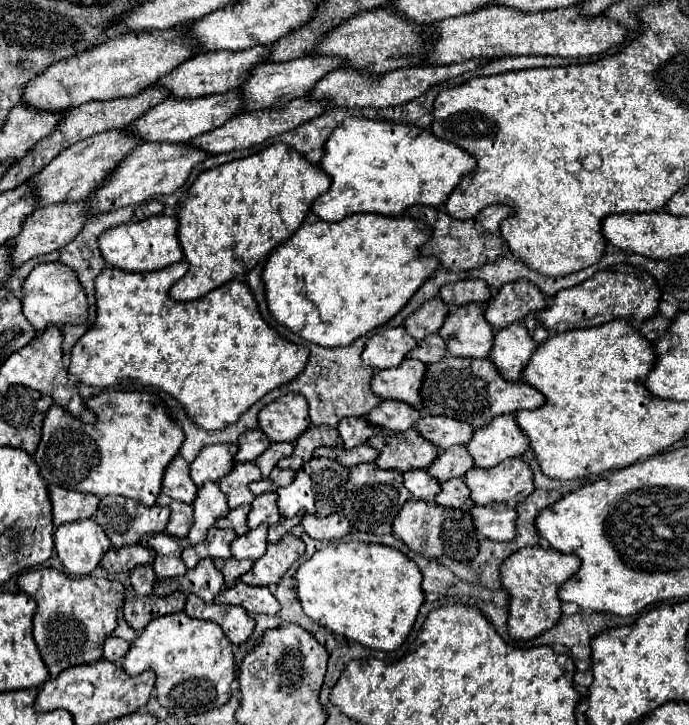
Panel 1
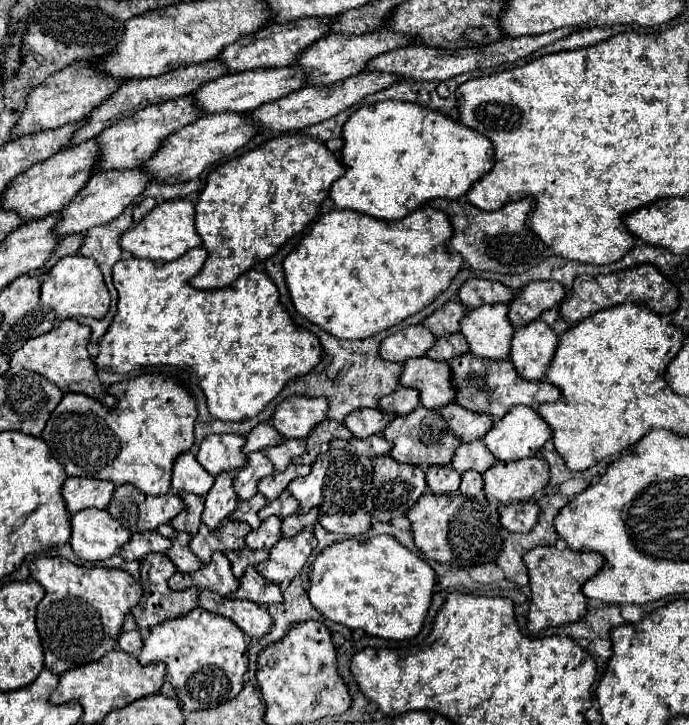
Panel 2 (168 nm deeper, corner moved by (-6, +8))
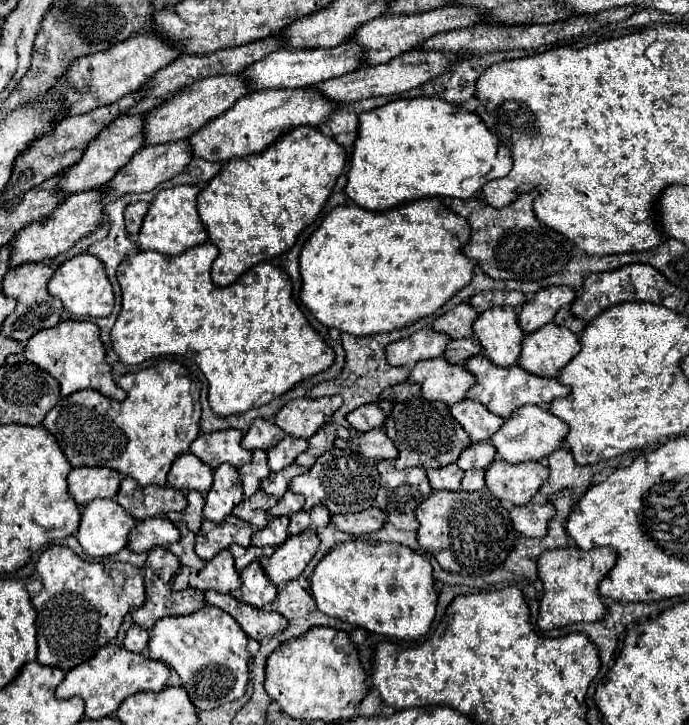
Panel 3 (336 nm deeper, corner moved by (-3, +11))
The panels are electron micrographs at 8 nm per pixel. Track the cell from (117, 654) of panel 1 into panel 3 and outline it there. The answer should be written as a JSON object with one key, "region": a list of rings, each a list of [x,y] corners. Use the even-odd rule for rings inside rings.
{"region":[[[134,624],[134,626],[126,632],[126,636],[124,636],[124,648],[130,650],[130,652],[138,652],[138,654],[140,654],[140,652],[146,652],[148,638],[150,638],[148,630],[142,628],[142,626],[138,626],[138,624]]]}

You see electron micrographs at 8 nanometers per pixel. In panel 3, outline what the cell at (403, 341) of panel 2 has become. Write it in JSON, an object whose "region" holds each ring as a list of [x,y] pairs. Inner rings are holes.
{"region":[[[418,330],[408,338],[396,340],[386,346],[386,360],[392,366],[412,366],[418,360],[438,358],[444,354],[448,336],[434,330]]]}

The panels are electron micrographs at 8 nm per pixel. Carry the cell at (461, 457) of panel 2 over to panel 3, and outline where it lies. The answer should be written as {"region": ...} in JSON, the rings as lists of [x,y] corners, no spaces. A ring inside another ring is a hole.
{"region":[[[476,442],[462,450],[456,464],[462,470],[474,470],[474,468],[486,470],[494,462],[494,458],[496,458],[496,448],[490,442]]]}

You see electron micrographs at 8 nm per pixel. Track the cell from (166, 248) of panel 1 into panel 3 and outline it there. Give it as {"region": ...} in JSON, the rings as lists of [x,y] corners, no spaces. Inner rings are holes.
{"region":[[[176,186],[168,190],[160,190],[156,198],[152,200],[148,214],[142,222],[142,228],[138,232],[138,248],[140,250],[156,250],[166,256],[180,256],[192,246],[198,246],[206,242],[206,230],[200,222],[198,210],[196,210],[196,196],[200,188],[198,186]]]}

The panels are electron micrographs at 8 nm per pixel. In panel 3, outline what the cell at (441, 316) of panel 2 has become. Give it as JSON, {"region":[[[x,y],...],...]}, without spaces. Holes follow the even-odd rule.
{"region":[[[458,304],[446,314],[438,316],[432,324],[432,330],[448,334],[450,338],[464,338],[472,334],[470,326],[472,326],[472,320],[476,320],[476,316],[478,312],[474,308],[470,310],[470,304]]]}

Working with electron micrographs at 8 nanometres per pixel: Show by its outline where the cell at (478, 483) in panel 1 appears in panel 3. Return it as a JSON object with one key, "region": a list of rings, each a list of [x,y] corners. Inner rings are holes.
{"region":[[[494,460],[486,470],[486,486],[498,500],[508,500],[516,506],[528,504],[548,478],[548,468],[540,462],[510,464]]]}

